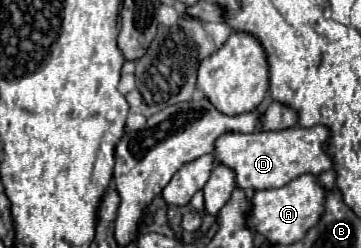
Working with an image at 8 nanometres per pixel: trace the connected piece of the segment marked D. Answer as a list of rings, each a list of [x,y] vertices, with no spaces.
[[[314,125],[310,129],[306,127],[290,127],[282,131],[256,131],[256,133],[226,133],[218,137],[216,141],[216,159],[220,163],[226,163],[228,167],[234,167],[236,171],[236,185],[244,191],[258,191],[258,189],[270,189],[270,187],[282,187],[288,181],[304,175],[314,173],[320,175],[328,169],[332,169],[332,157],[324,151],[324,145],[330,137],[330,129],[324,125]]]

